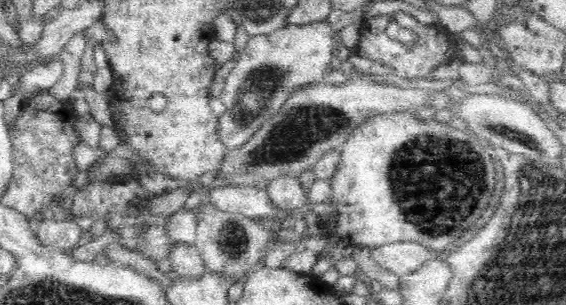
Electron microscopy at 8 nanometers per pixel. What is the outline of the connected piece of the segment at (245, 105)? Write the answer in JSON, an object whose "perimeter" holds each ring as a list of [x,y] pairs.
{"perimeter":[[[325,19],[307,26],[288,26],[279,29],[269,35],[253,35],[245,45],[242,54],[236,61],[235,68],[223,85],[223,93],[220,100],[225,105],[225,113],[218,118],[216,123],[216,137],[225,146],[225,151],[233,152],[239,150],[257,133],[263,123],[269,121],[297,89],[323,81],[325,73],[330,69],[331,59],[336,54],[336,45],[339,42],[338,33],[333,33],[329,21]]]}

